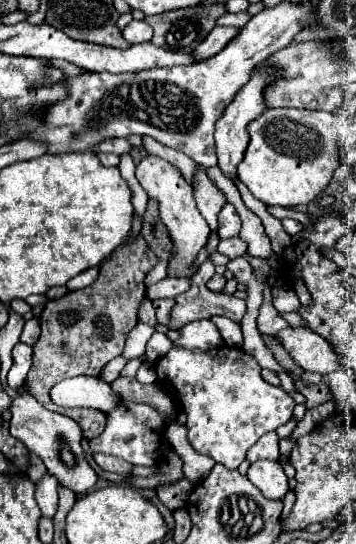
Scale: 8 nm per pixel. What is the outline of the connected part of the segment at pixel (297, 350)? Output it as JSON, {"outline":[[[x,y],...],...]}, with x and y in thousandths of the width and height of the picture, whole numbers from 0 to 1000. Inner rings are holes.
{"outline":[[[803,601],[781,608],[775,619],[854,682],[921,689],[955,675],[927,631],[865,601]]]}

